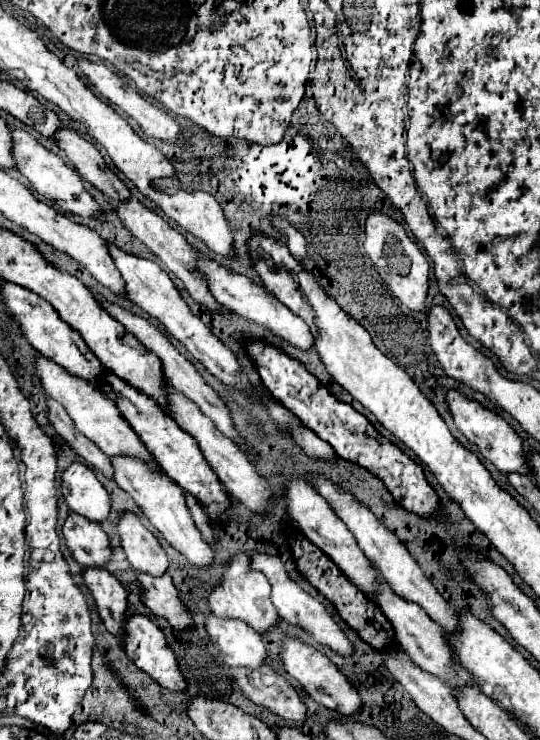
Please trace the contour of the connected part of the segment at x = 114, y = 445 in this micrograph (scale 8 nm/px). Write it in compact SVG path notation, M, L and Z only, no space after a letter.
M36 356L34 358L34 368L36 368L36 376L42 382L44 392L50 398L58 400L66 408L66 412L70 414L70 418L76 422L76 428L84 436L88 436L104 454L108 454L108 456L116 456L116 454L142 456L142 460L146 460L148 464L152 464L154 468L158 468L154 464L154 460L150 458L150 452L142 446L142 442L138 440L138 436L134 434L134 430L130 430L130 424L122 418L122 414L118 412L118 408L114 406L114 402L110 402L100 390L94 390L96 386L92 386L84 378L68 374L66 368L58 366L54 360L50 360L46 356Z

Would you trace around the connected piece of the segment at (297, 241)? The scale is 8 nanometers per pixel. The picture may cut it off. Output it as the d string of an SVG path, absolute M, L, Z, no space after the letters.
M274 218L274 226L280 228L282 234L286 236L290 252L292 252L296 258L304 258L304 256L306 256L306 240L304 240L304 236L302 236L294 226L290 226L288 222L284 222L284 220L280 220L280 218Z

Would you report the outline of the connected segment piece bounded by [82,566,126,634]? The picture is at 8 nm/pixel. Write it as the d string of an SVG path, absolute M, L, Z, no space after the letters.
M82 568L82 578L98 606L106 630L114 634L118 622L122 622L122 614L126 614L126 590L106 568Z

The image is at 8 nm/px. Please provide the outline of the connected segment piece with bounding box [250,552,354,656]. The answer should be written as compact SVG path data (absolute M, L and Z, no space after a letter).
M254 552L254 554L250 556L250 568L262 572L262 574L270 580L270 586L272 586L272 594L270 594L272 604L276 606L278 614L280 614L284 620L288 620L290 624L302 626L304 630L308 630L308 632L316 638L318 644L324 644L324 646L332 648L334 652L338 652L338 654L342 654L342 656L350 656L350 654L354 652L354 646L352 646L350 640L344 636L344 632L340 630L340 626L332 620L332 616L328 614L326 606L324 606L318 598L306 594L294 580L290 580L290 576L288 576L288 572L286 572L286 568L284 568L284 564L282 564L282 560L280 560L278 556L266 556L266 554L262 554L262 552Z

